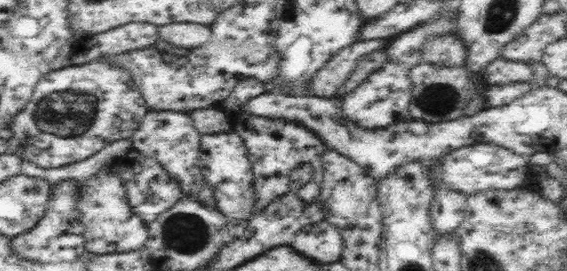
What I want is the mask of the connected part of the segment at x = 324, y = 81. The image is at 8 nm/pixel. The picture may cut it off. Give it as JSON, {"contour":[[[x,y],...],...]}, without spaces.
{"contour":[[[392,37],[359,41],[341,49],[312,77],[313,95],[326,98],[335,97],[340,85],[352,71],[358,69],[365,56],[380,50],[384,51],[392,41]]]}

